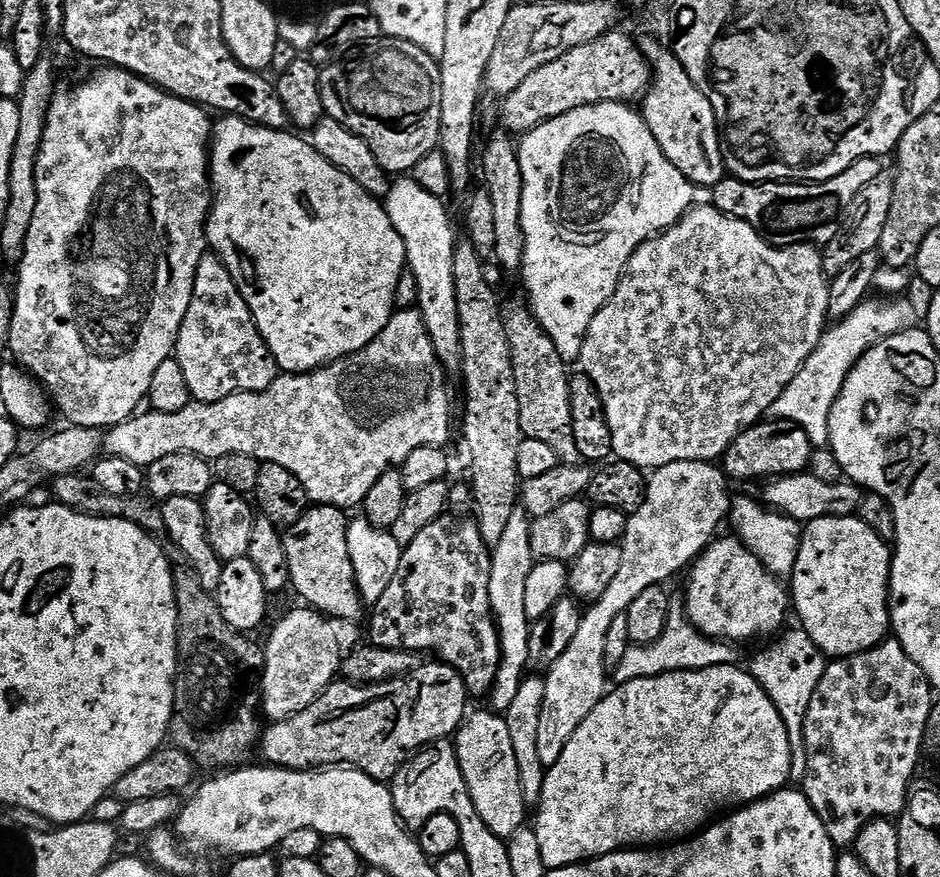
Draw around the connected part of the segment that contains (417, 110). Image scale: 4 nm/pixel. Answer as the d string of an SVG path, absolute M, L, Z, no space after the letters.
M381 38L375 42L369 42L353 51L347 58L338 60L334 64L327 65L320 73L320 89L322 90L322 102L324 103L325 113L331 119L342 122L350 130L354 130L354 134L358 134L368 143L370 150L374 150L374 156L378 158L378 162L382 162L382 166L390 174L408 174L418 166L418 162L422 158L426 158L428 154L438 148L440 141L440 127L442 126L442 74L440 73L440 65L437 57L426 54L426 50L422 50L414 42L406 42L405 40L394 40L391 38Z

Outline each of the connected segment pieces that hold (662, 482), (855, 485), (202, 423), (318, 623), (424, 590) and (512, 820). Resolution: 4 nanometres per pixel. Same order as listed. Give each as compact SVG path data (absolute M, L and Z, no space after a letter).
M705 460L670 462L670 466L657 468L647 477L648 497L642 502L640 509L628 517L628 528L622 539L624 557L618 575L615 576L614 582L610 582L610 590L606 590L602 598L595 600L589 607L592 609L587 609L583 613L578 634L570 642L570 646L566 647L566 652L551 665L552 673L546 676L544 713L538 726L538 756L544 765L551 766L554 762L558 762L558 758L562 758L562 750L566 750L566 742L574 738L578 726L582 726L590 710L594 710L594 706L598 706L598 702L603 700L609 691L610 664L607 658L606 640L611 627L627 613L631 603L644 590L655 584L668 582L671 576L678 575L684 567L685 571L715 539L716 530L723 520L725 523L729 517L732 505L728 488L730 480L727 473L718 467L720 466Z
M805 466L777 474L757 475L754 481L756 487L754 498L761 507L768 506L777 515L815 522L834 518L838 514L861 511L866 497L866 488L863 483L860 483L861 485L859 483L855 479L850 482L830 482L830 478L826 478L815 467Z
M416 308L396 310L393 311L388 325L365 348L354 354L335 360L324 368L315 368L312 372L281 374L269 388L261 392L239 392L213 404L191 402L177 413L160 413L148 410L145 416L137 415L133 419L116 425L115 428L107 429L102 440L102 448L107 455L124 456L130 462L141 466L149 466L158 462L160 458L166 458L167 455L182 452L192 452L209 462L215 462L226 454L246 454L266 464L286 466L286 470L290 470L290 474L294 474L294 478L298 478L304 484L304 489L308 491L309 501L316 504L332 504L336 508L351 510L355 504L356 507L363 505L364 500L370 494L370 486L374 486L374 482L378 482L378 478L383 472L389 471L393 466L403 465L404 460L410 458L410 454L414 454L414 450L418 450L418 446L447 445L447 440L452 436L452 396L448 393L447 375L449 376L449 373L446 371L444 363L438 358L423 314Z
M311 606L299 607L277 622L276 629L268 636L268 645L265 643L262 648L262 712L272 722L306 710L306 706L313 704L341 671L342 653L337 625Z
M445 514L438 517L418 538L414 538L403 549L398 574L371 609L371 643L394 651L414 651L423 654L437 652L443 663L451 664L460 671L468 691L473 697L491 693L500 670L502 641L492 611L490 580L492 578L492 552L490 545L480 532L475 519L463 520L460 516Z
M486 710L473 711L465 719L455 733L454 743L475 809L495 836L508 840L527 823L528 799L522 786L508 721L503 715Z

